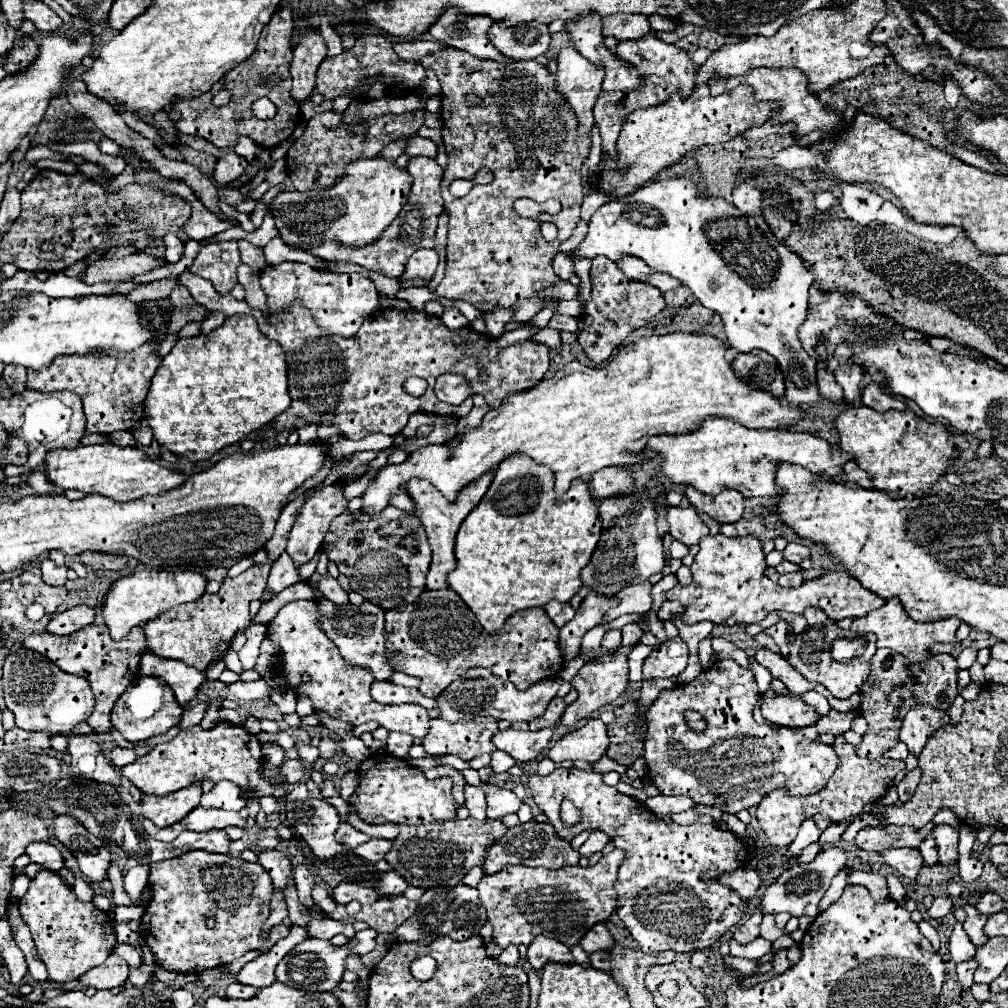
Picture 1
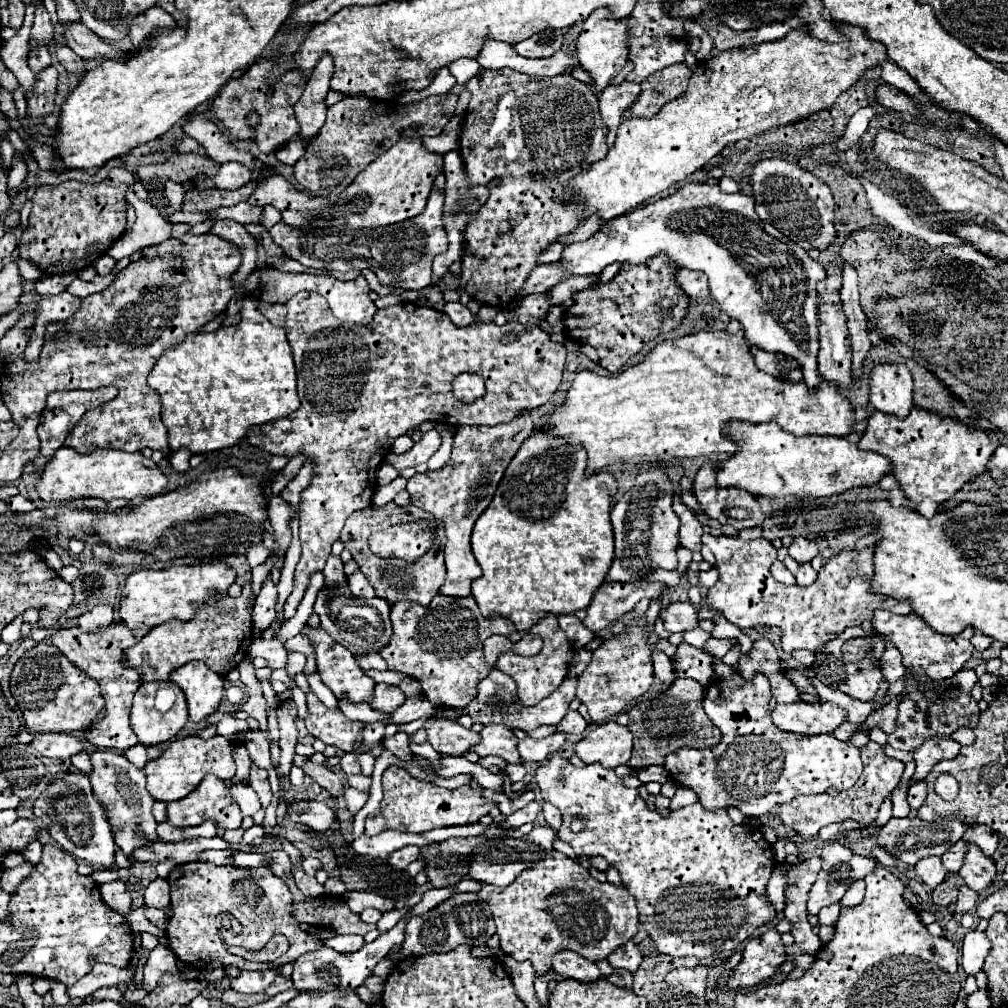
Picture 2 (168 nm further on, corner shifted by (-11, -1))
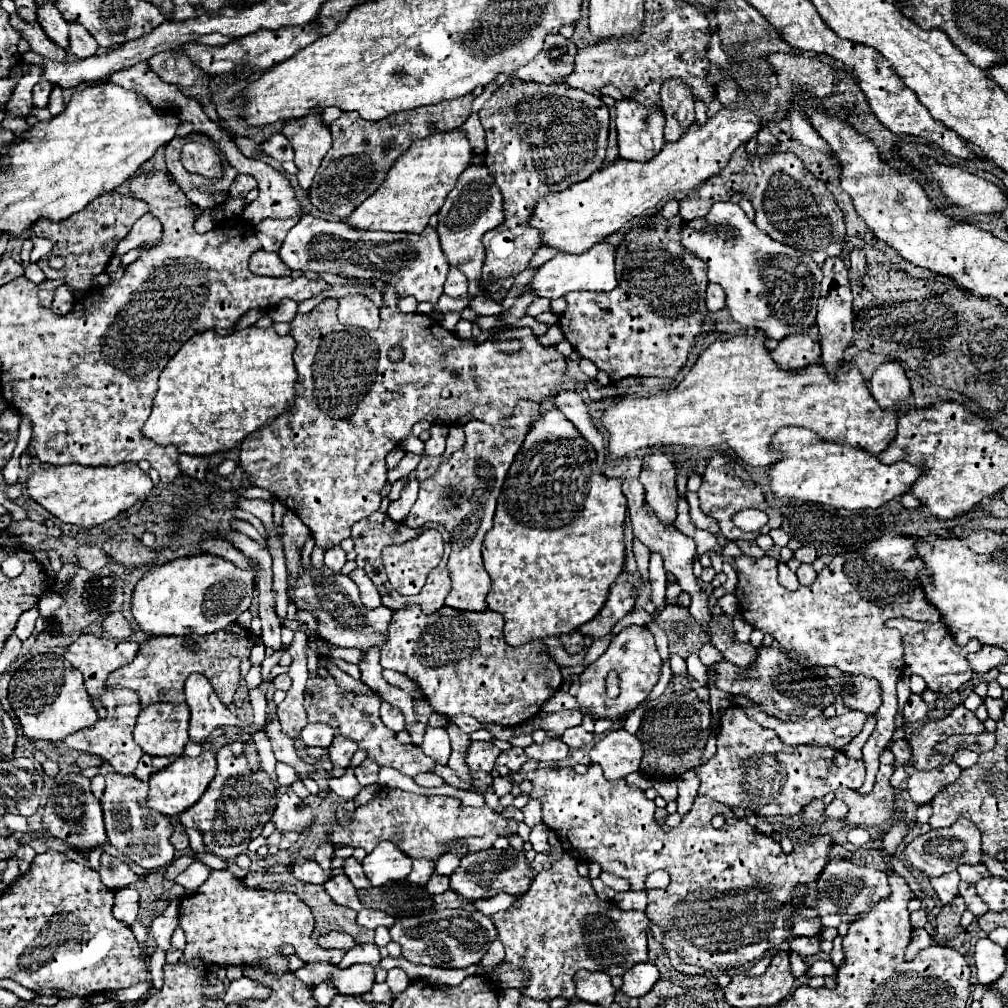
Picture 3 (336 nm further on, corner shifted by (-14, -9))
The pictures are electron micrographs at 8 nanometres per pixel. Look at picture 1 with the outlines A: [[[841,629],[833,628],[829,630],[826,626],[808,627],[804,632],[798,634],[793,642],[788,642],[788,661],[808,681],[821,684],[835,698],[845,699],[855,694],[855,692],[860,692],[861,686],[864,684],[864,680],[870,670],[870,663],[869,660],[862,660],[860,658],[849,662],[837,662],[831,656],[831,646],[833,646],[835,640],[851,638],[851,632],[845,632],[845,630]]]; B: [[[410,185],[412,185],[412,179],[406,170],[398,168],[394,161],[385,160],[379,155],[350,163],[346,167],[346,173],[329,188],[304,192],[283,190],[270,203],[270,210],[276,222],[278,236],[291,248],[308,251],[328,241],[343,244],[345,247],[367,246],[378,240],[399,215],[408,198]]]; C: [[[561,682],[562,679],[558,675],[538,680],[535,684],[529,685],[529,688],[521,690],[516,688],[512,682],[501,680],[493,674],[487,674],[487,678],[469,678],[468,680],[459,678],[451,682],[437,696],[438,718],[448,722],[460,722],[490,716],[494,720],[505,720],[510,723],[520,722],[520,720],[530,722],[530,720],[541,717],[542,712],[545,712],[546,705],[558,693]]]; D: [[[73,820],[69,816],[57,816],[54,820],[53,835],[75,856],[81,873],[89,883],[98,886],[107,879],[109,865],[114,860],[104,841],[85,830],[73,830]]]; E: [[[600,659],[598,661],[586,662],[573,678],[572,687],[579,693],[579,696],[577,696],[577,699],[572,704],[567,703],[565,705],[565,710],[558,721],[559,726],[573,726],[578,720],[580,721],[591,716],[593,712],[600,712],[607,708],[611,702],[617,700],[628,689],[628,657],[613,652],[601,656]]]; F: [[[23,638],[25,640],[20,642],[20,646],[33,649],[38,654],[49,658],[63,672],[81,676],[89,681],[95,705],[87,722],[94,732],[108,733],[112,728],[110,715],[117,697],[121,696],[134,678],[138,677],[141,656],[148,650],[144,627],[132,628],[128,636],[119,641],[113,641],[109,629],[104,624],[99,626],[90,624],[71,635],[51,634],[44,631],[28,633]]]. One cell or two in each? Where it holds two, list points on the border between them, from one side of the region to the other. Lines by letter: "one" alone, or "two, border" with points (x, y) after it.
A: one
B: one
C: one
D: one
E: one
F: one

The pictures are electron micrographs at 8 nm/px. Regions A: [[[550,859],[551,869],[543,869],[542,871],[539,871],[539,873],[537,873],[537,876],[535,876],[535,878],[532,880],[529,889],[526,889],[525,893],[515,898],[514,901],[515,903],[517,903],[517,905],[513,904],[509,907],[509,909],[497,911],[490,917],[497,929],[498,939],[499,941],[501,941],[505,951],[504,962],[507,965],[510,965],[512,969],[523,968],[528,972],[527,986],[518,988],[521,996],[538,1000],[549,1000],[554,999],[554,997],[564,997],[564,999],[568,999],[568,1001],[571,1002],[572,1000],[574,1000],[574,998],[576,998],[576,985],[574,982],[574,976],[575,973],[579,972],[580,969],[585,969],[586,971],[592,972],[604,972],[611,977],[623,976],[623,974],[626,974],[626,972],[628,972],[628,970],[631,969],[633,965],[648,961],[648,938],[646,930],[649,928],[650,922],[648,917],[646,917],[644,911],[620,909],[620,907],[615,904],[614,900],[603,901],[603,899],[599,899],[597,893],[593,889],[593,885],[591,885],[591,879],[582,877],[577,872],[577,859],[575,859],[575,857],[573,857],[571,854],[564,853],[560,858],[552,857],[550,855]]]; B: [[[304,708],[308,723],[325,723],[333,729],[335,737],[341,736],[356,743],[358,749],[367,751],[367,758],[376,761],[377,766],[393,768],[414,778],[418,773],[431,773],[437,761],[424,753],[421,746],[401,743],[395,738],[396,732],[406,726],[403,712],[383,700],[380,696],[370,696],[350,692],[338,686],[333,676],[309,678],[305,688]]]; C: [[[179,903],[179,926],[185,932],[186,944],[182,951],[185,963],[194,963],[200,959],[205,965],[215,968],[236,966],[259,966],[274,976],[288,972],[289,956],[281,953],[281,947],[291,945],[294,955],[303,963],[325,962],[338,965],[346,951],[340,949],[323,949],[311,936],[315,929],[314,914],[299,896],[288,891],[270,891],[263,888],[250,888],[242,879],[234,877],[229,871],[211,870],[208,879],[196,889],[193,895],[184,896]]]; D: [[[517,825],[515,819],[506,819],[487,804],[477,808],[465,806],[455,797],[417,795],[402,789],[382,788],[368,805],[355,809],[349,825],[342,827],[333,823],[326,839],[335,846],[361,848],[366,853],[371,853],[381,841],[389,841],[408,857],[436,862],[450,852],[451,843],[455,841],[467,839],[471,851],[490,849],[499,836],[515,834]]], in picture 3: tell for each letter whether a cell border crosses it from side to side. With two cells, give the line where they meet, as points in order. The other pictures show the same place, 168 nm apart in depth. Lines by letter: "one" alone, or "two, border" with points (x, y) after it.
A: one
B: two, border (380, 698), (380, 720), (395, 732)
C: one
D: one

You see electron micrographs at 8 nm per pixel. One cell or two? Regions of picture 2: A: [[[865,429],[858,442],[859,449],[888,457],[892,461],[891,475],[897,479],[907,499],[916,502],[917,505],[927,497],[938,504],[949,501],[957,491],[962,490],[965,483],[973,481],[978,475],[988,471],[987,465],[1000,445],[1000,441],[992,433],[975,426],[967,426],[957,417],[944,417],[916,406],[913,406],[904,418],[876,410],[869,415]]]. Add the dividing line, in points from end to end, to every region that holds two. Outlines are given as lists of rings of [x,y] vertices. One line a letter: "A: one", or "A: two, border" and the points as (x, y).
A: one

